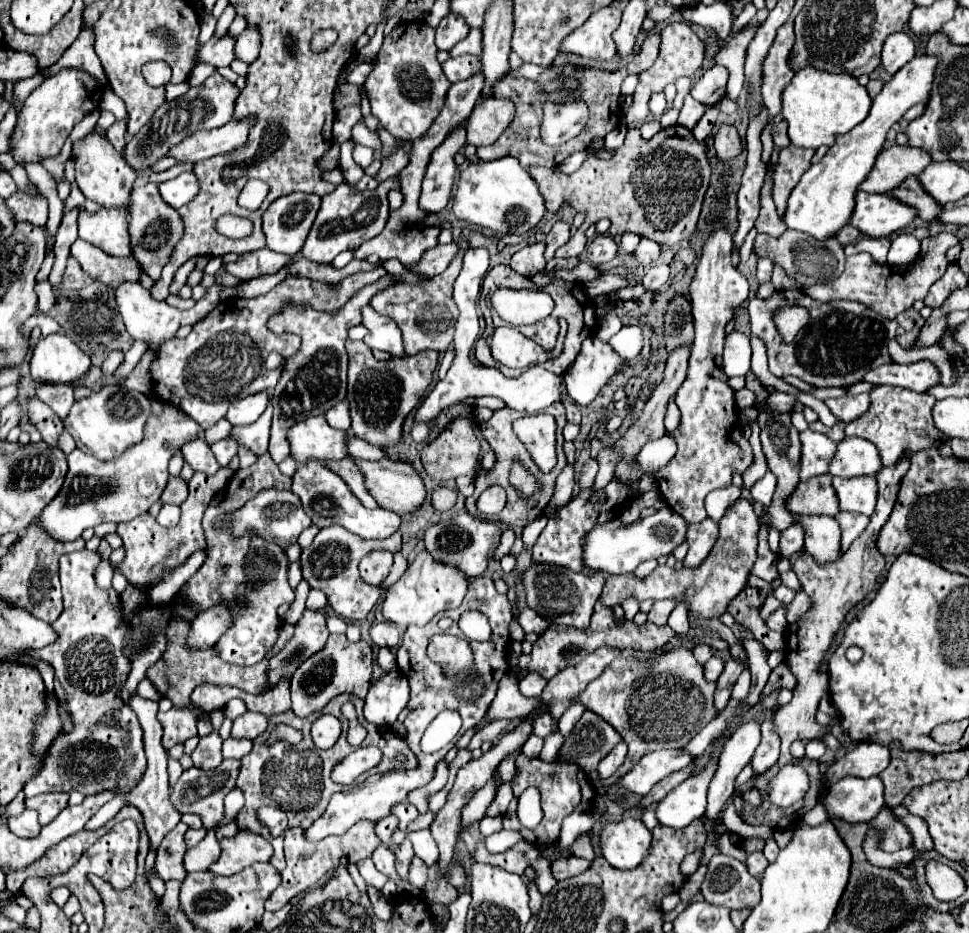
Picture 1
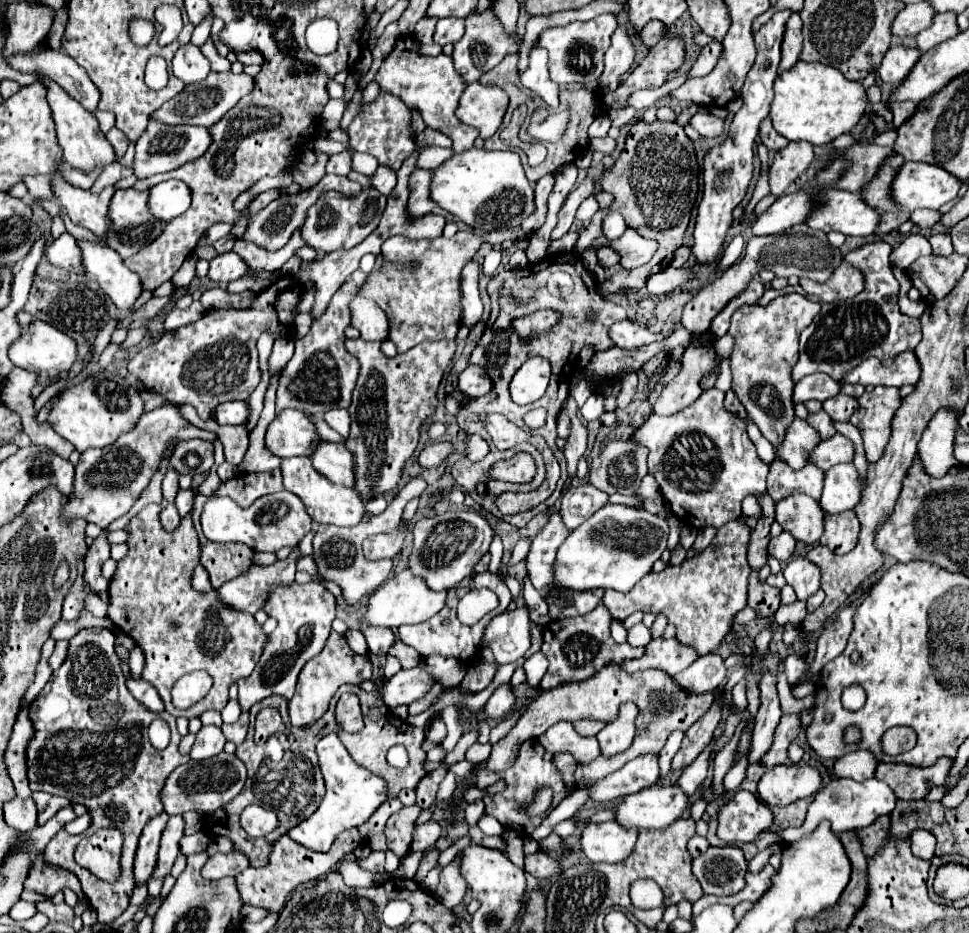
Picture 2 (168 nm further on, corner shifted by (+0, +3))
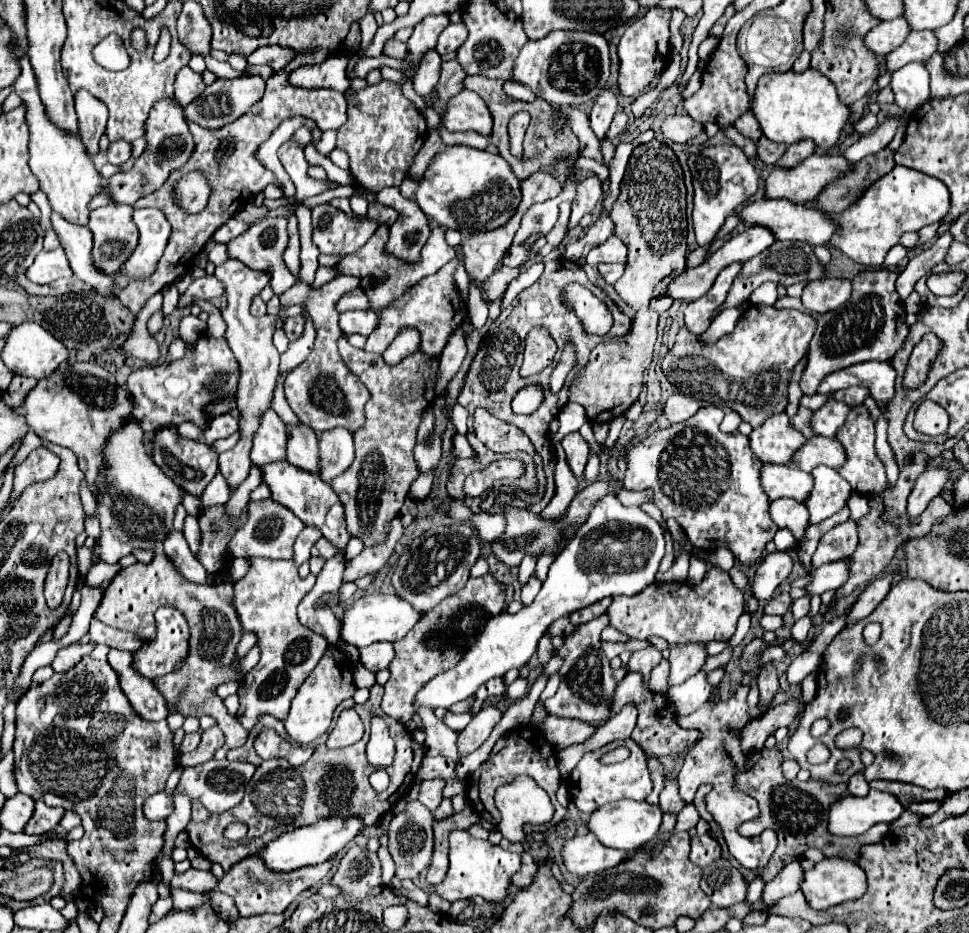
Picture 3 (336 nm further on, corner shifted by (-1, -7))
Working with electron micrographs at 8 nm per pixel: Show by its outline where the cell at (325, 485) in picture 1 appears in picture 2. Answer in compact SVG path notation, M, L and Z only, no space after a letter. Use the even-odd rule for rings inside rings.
M310 457L282 459L280 469L282 469L282 477L284 477L284 489L296 493L304 501L306 513L312 517L312 521L319 524L354 527L364 519L366 507L364 507L364 501L358 495L358 491L342 487L342 485L334 485L326 477L318 475L318 471L314 471L314 467L310 463Z

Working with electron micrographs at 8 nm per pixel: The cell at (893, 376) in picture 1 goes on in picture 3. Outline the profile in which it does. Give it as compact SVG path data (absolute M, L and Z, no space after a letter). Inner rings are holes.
M865 361L851 365L847 369L829 373L821 383L817 393L831 393L847 387L869 387L875 401L889 401L893 397L895 369L887 361Z

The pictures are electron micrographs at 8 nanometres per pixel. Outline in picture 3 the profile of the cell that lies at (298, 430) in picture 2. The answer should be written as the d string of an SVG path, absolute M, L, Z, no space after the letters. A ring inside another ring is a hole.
M267 409L259 417L259 427L253 435L253 449L251 449L251 461L255 465L265 465L271 461L285 459L285 423L277 417L273 409Z

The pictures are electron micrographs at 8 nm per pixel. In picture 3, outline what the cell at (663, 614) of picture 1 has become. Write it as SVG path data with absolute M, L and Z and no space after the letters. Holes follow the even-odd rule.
M653 647L644 650L635 651L627 666L630 671L639 671L643 675L644 686L648 689L649 675L651 669L657 666L663 659L662 653Z

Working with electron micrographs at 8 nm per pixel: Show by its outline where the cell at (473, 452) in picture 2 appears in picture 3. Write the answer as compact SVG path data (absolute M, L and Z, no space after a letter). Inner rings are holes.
M459 433L453 437L453 451L455 451L455 455L461 457L461 459L467 459L467 457L473 455L467 437L465 437L465 435L459 435Z

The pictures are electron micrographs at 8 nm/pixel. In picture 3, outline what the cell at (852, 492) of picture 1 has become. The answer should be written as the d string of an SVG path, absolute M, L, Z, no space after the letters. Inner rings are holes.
M815 467L811 475L813 489L807 495L807 501L803 501L803 505L809 511L809 523L819 523L847 505L851 487L831 467Z

